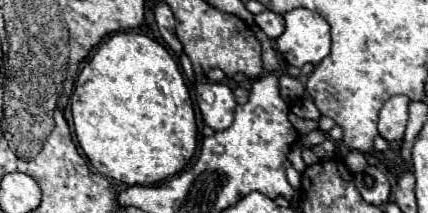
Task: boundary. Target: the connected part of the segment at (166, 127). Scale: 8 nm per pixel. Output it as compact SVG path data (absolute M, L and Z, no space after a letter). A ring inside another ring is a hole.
M117 32L105 38L93 58L77 76L71 96L77 140L93 168L113 180L133 184L155 184L185 168L197 150L197 122L191 98L175 58L159 42L133 32Z

